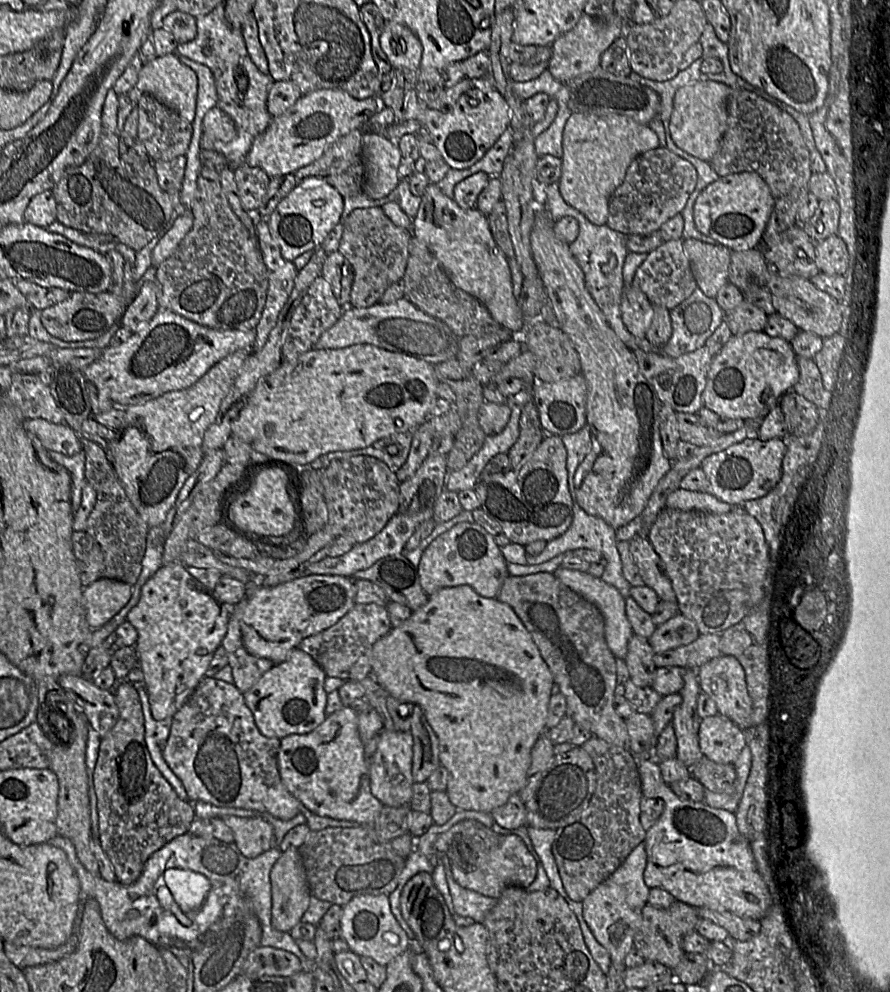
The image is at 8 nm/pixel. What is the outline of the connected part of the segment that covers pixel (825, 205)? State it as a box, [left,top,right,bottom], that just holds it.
[802,199,840,244]

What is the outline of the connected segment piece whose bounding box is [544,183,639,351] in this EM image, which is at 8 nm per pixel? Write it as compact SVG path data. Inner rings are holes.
M558 183L545 185L544 193L546 195L545 206L553 220L557 221L562 217L571 216L578 221L579 234L576 240L569 245L569 250L584 273L585 286L605 319L609 319L620 337L626 342L625 345L632 351L639 349L635 340L638 338L627 330L620 309L624 288L623 266L629 252L626 248L626 235L611 229L606 224L595 225L590 222L584 214L563 199Z

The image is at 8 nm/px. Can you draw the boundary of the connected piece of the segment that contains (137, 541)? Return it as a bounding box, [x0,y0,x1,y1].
[71,437,149,587]

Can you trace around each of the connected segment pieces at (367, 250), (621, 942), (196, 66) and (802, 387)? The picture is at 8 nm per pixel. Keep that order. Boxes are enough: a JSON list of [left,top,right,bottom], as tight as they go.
[[338,207,411,307],[583,843,650,966],[180,57,217,120],[791,357,831,409]]

